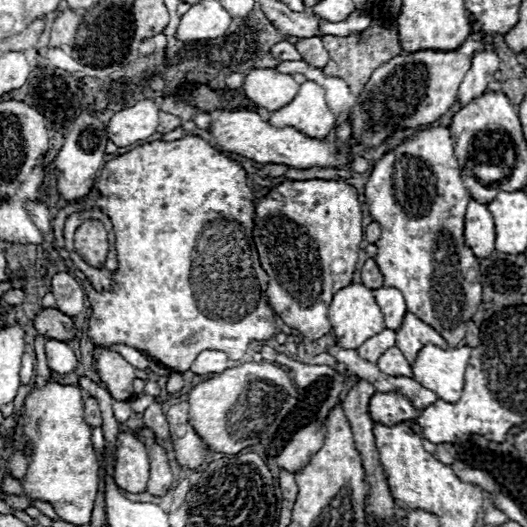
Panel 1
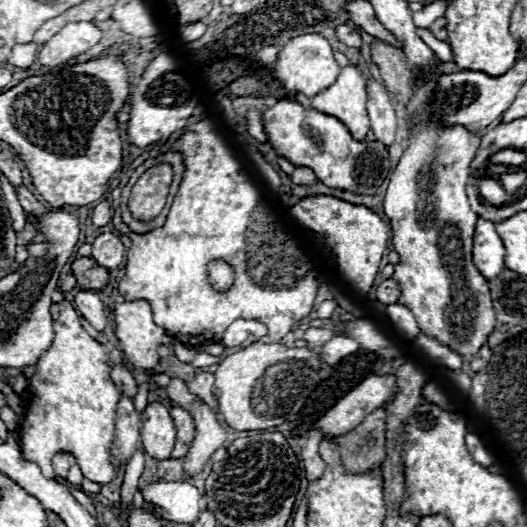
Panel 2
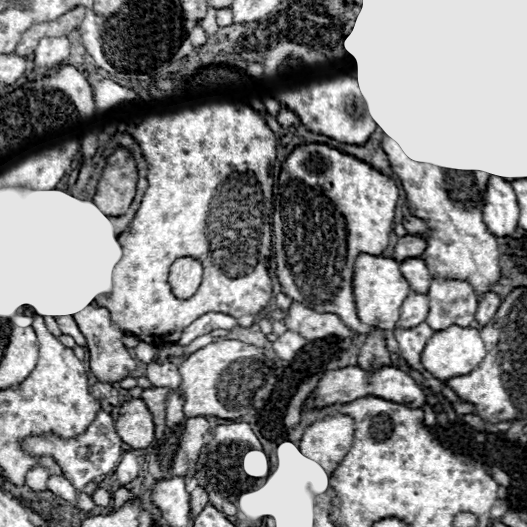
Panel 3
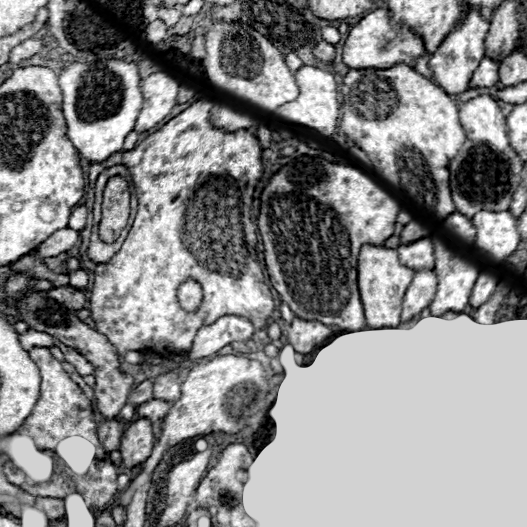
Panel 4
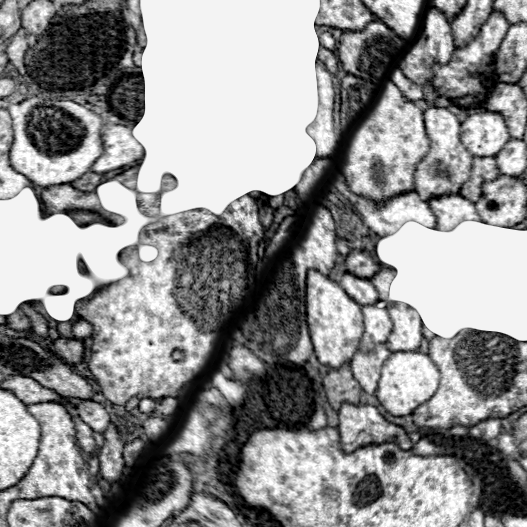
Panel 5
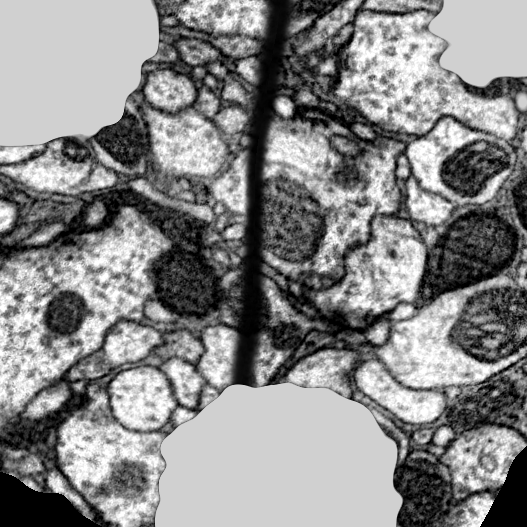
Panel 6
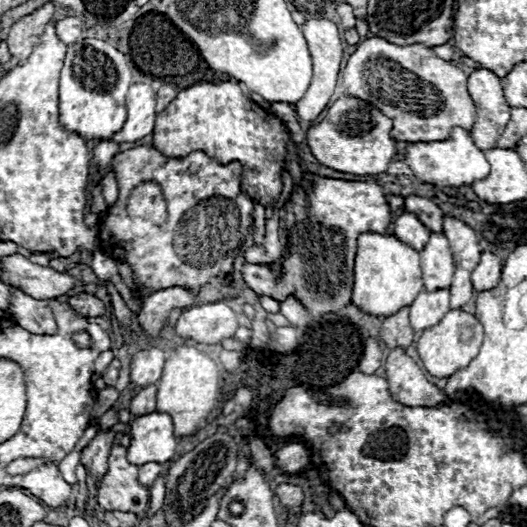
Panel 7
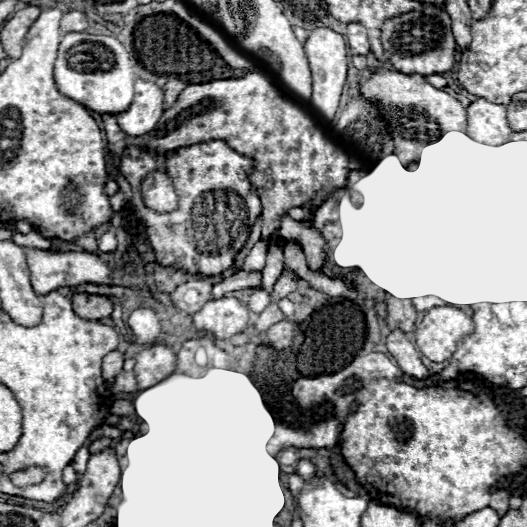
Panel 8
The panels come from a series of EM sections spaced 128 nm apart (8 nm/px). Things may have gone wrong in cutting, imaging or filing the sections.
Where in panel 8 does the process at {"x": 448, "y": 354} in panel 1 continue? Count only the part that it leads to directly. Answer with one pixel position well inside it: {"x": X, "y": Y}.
{"x": 441, "y": 330}

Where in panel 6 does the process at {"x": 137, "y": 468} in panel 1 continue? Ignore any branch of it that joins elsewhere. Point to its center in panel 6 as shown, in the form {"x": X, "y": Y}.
{"x": 169, "y": 91}

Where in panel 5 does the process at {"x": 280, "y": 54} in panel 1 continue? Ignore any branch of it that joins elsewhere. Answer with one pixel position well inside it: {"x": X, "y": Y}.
{"x": 329, "y": 59}

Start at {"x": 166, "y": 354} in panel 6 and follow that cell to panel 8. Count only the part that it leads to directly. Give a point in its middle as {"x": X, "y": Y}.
{"x": 401, "y": 314}

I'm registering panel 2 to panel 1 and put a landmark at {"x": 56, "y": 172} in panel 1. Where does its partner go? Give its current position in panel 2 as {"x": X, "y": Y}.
{"x": 126, "y": 136}

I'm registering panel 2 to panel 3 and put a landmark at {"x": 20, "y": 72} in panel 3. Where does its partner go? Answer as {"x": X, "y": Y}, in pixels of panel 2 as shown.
{"x": 36, "y": 59}

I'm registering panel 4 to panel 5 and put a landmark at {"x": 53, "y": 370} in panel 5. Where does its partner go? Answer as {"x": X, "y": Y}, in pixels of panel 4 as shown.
{"x": 54, "y": 312}

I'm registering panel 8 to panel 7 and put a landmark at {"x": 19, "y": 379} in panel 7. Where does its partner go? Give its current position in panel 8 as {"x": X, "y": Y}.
{"x": 17, "y": 382}

